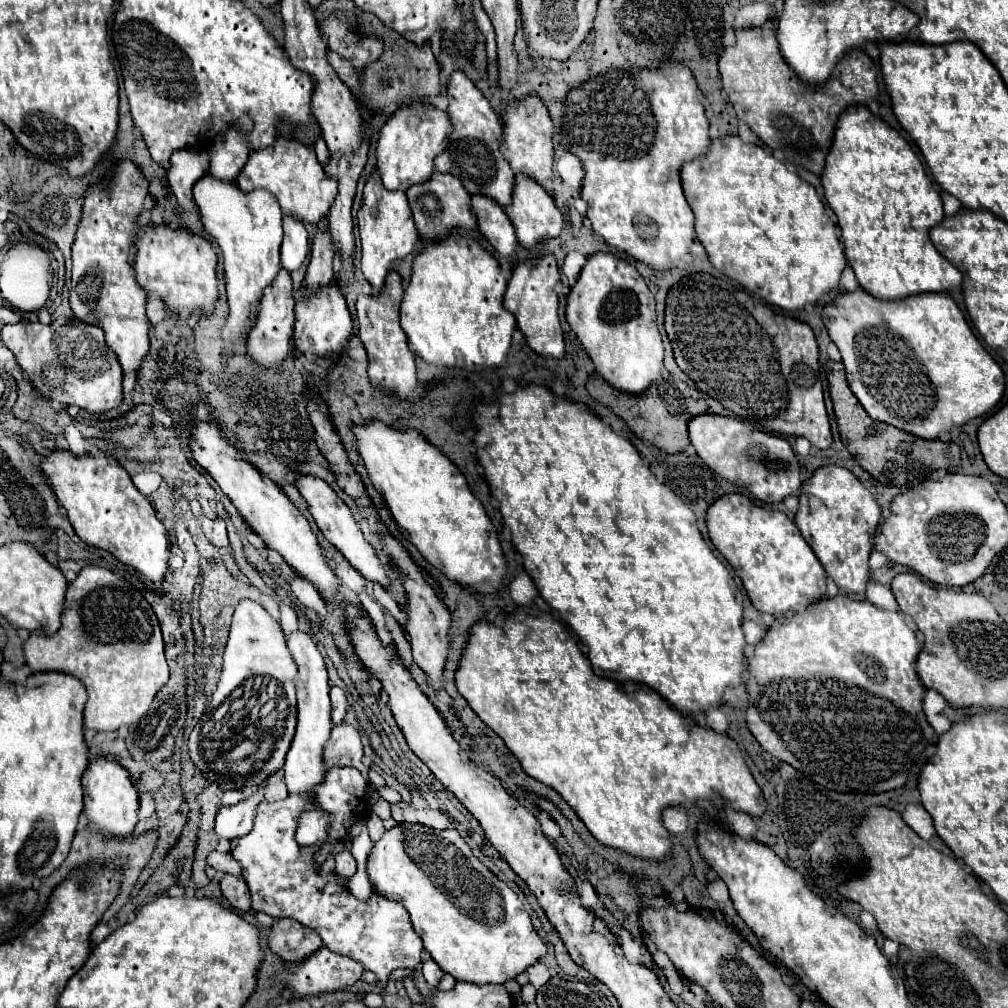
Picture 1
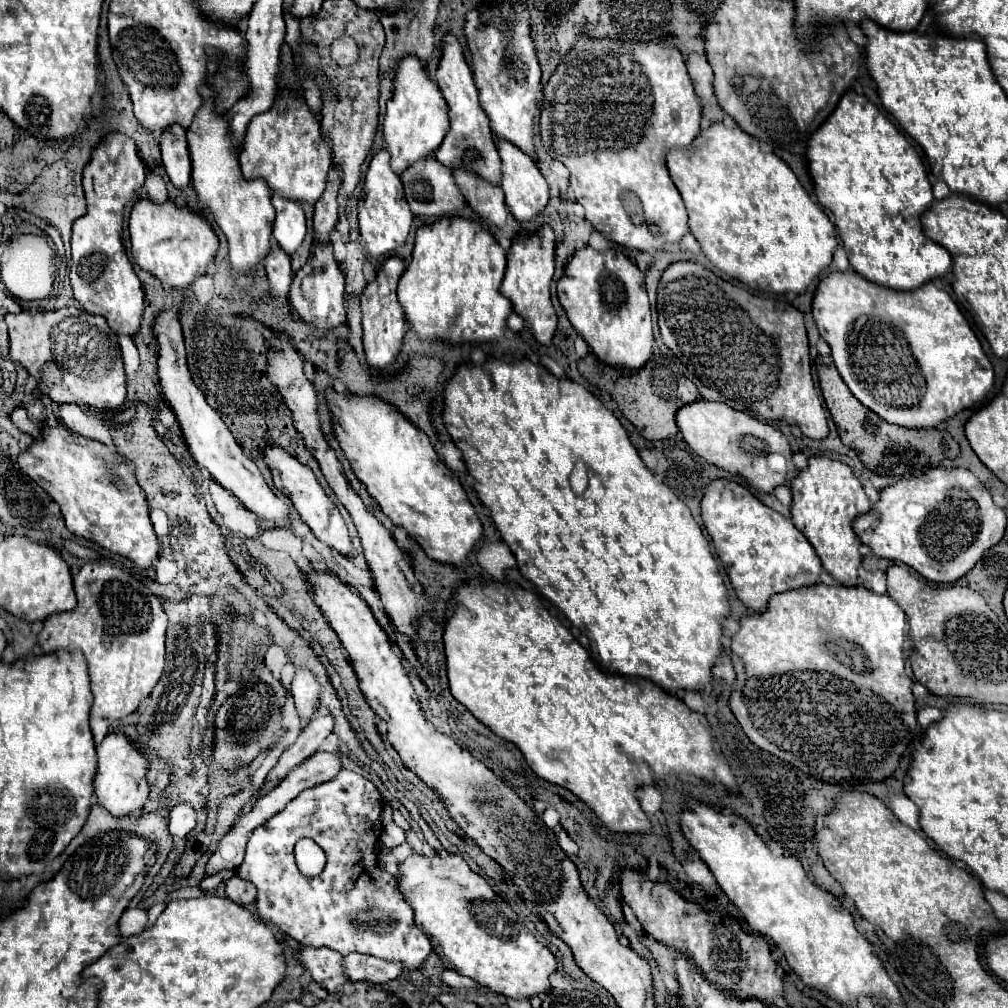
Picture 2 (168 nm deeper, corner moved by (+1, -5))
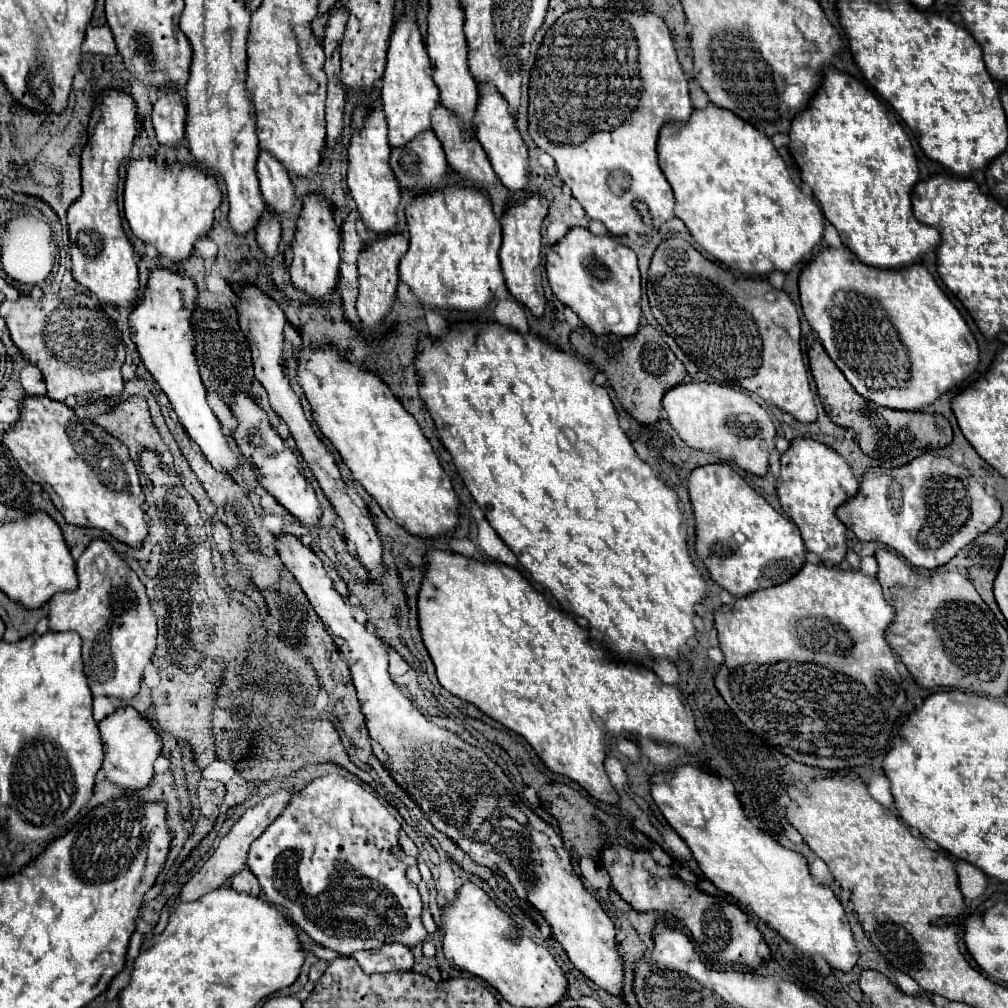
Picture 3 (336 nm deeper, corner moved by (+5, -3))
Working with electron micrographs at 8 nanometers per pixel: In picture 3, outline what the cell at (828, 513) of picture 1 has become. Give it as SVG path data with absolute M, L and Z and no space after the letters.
M810 437L792 439L788 451L782 453L780 463L776 493L784 513L798 525L808 551L816 553L824 563L840 565L846 555L846 527L834 511L842 501L858 493L858 481L852 475L850 465L834 449Z

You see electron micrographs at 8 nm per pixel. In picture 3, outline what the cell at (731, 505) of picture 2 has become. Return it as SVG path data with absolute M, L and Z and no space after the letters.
M710 463L694 469L688 477L688 495L696 523L696 553L704 561L712 581L734 597L744 597L752 591L788 581L804 565L806 549L794 521L774 511L766 499L758 495L728 463Z

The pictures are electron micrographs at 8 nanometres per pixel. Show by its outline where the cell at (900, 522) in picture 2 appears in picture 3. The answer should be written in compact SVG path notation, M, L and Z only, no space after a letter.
M922 453L896 469L870 467L862 475L858 493L836 511L860 541L882 541L922 569L948 563L964 545L994 527L1000 515L998 499L988 495L966 467L932 453Z

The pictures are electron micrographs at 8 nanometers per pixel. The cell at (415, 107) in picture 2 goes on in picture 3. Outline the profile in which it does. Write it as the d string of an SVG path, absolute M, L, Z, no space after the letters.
M408 15L398 17L390 47L388 47L388 61L382 77L382 103L384 113L388 121L388 139L390 147L400 147L408 143L408 139L414 139L418 133L430 129L430 111L440 103L438 87L432 81L432 63L428 59L422 33L418 29L418 23L410 19Z

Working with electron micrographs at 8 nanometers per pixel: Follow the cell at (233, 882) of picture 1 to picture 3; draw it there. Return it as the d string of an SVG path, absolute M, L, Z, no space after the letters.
M244 869L244 871L236 873L232 877L232 887L236 891L244 891L244 893L250 893L250 895L260 895L258 879L256 879L256 875L250 869Z

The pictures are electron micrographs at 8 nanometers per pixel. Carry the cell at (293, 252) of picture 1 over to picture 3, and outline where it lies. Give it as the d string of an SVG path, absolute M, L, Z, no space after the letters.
M260 151L256 161L256 175L266 205L278 215L284 215L284 211L290 209L294 203L294 193L290 177L282 163L278 163L278 159L274 159L274 155L270 155L268 151Z

